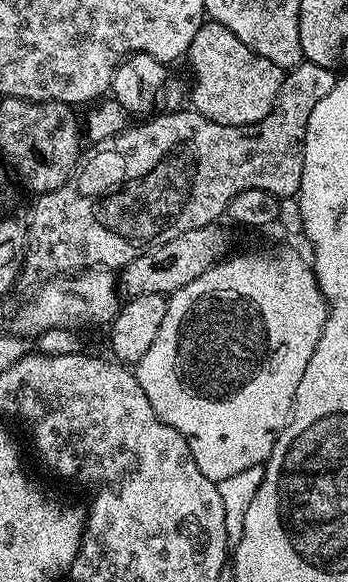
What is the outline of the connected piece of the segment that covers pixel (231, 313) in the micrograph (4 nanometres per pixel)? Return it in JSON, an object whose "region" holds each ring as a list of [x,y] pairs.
{"region":[[[285,248],[274,256],[233,256],[222,259],[209,268],[199,278],[187,282],[179,291],[168,297],[167,314],[163,318],[163,326],[159,326],[159,338],[155,345],[157,356],[157,396],[155,407],[157,416],[167,426],[179,432],[187,442],[199,470],[207,474],[214,482],[227,478],[231,474],[239,474],[239,470],[247,470],[247,466],[264,465],[275,446],[277,436],[289,423],[289,413],[293,410],[295,390],[299,390],[299,382],[303,378],[303,370],[307,370],[307,362],[311,362],[311,354],[315,354],[315,346],[319,346],[319,334],[323,334],[327,301],[317,284],[313,269],[293,248]]]}

